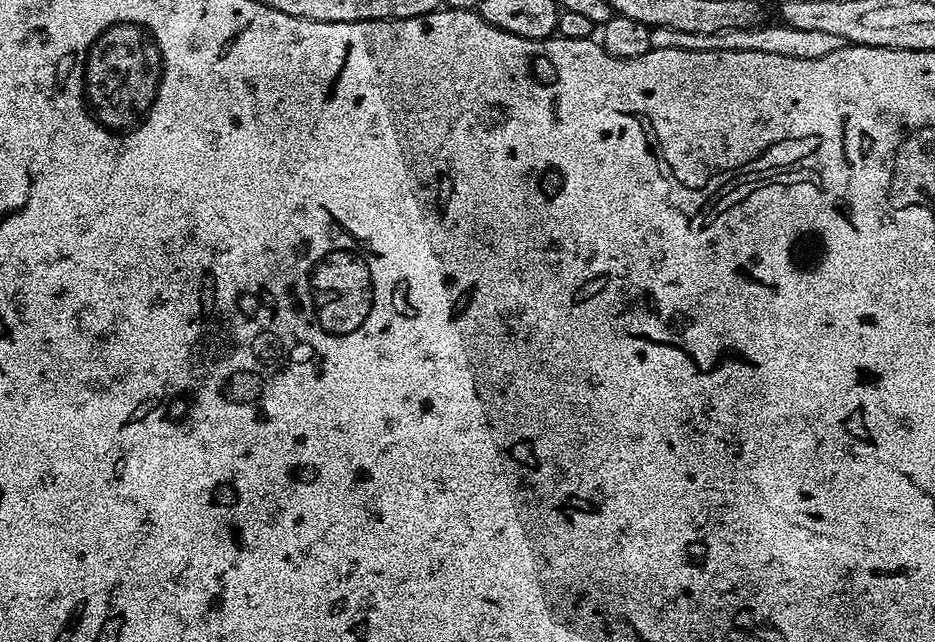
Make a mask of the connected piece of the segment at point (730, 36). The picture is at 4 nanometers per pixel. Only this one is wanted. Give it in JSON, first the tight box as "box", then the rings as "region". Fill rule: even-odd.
{"box":[650,26,846,60],"region":[[[790,26],[762,27],[727,29],[725,32],[712,34],[680,33],[674,29],[652,28],[650,42],[653,48],[681,48],[695,52],[765,52],[803,60],[826,58],[826,54],[834,54],[834,50],[843,48],[846,44],[845,40],[838,38],[838,34],[826,34],[822,30],[794,30]]]}

